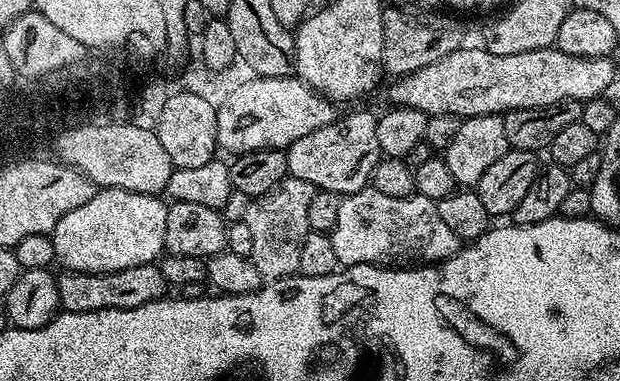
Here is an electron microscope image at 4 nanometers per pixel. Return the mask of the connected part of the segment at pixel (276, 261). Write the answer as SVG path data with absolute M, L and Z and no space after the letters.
M286 175L271 191L250 200L245 216L252 236L249 260L262 279L277 281L280 277L292 277L297 273L299 250L303 248L303 239L307 239L311 232L307 223L307 210L314 192L311 183Z

